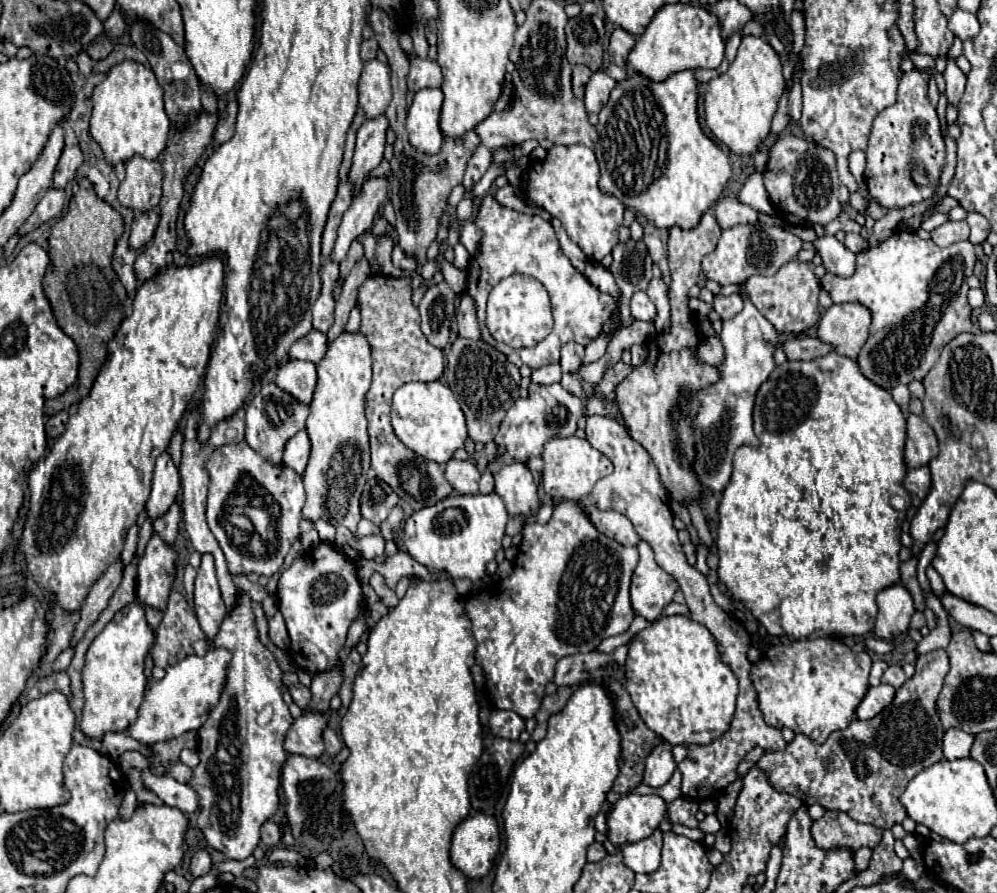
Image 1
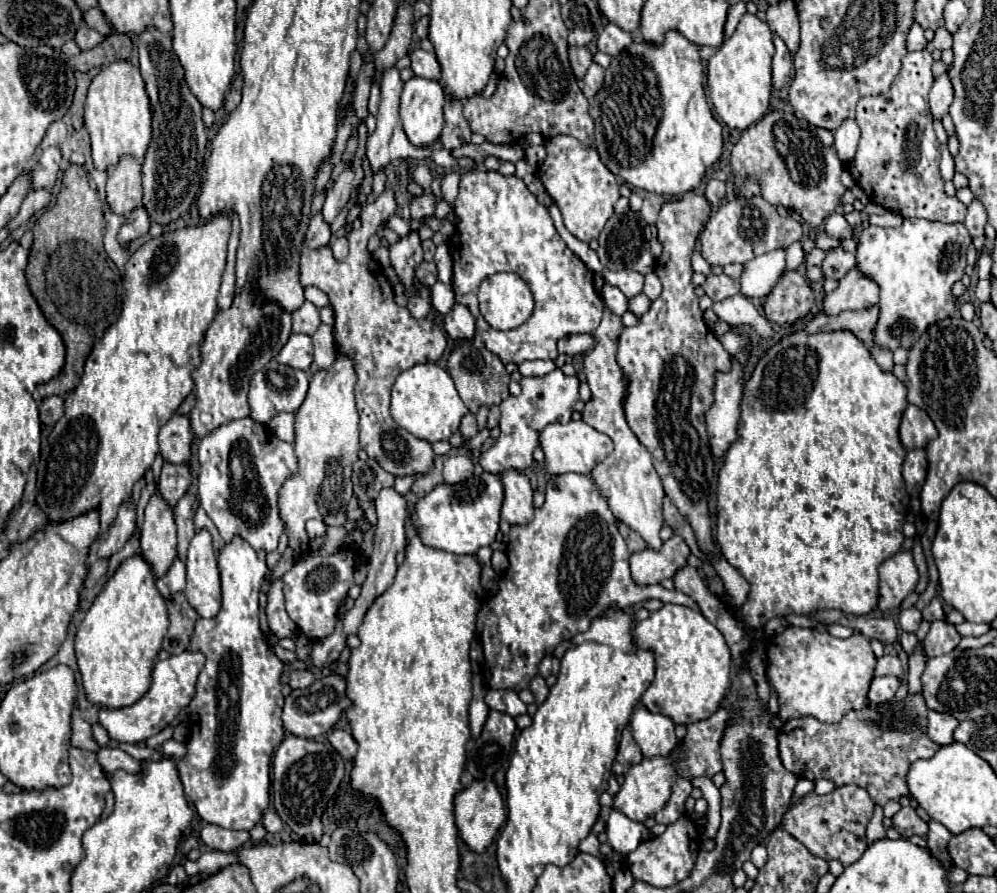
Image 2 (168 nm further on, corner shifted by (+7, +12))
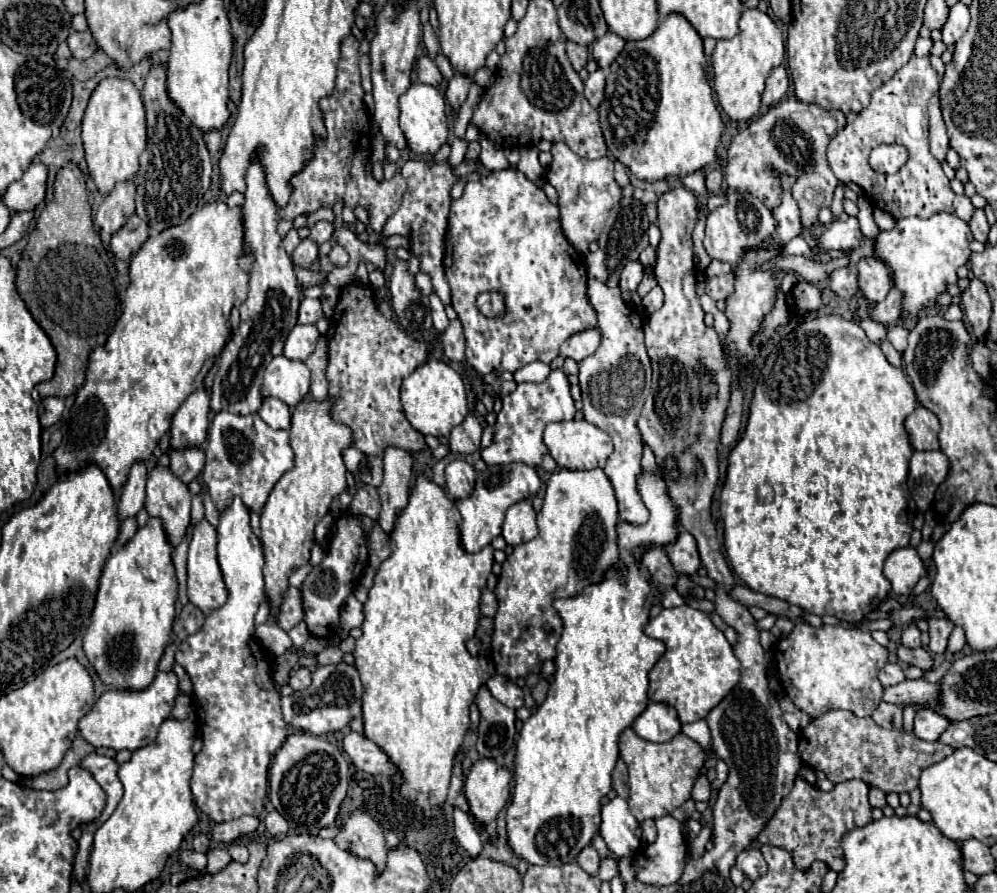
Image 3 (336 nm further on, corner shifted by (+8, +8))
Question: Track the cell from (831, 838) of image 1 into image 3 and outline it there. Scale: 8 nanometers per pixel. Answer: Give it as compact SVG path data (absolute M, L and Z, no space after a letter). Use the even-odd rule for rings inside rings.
M798 777L790 795L782 799L782 805L776 815L758 835L758 841L790 851L798 869L808 869L808 865L818 859L830 865L836 873L840 873L846 865L844 851L840 845L844 835L852 829L866 827L872 821L870 815L872 807L868 803L868 785L864 785L864 781L852 779L834 785L832 791L820 791L818 787L808 785Z

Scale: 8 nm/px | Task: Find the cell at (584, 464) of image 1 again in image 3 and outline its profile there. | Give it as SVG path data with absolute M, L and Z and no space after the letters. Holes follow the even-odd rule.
M560 421L560 423L548 423L544 429L544 445L548 447L548 453L558 463L558 467L568 471L590 471L596 467L604 467L606 459L612 455L612 439L602 429L590 425L588 421Z

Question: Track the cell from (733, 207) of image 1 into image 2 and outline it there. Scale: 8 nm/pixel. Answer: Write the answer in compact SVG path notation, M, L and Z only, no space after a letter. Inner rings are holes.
M709 179L707 189L705 189L705 197L713 205L721 205L725 201L725 183L719 181L719 179Z

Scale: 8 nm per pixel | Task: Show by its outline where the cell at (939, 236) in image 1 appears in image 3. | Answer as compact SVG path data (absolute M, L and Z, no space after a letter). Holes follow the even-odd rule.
M914 57L896 71L896 75L872 93L870 105L864 107L852 125L846 125L828 145L828 163L842 183L856 183L864 197L894 219L900 217L932 217L936 213L950 213L962 221L970 221L974 207L966 195L956 195L944 175L940 161L930 153L926 107L932 95L938 93L940 77L930 67L928 57ZM882 143L896 143L906 147L908 161L896 175L880 175L868 165L868 155Z

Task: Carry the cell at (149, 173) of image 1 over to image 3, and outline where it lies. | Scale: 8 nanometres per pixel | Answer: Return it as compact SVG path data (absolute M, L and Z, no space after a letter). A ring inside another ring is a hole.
M120 181L116 187L106 195L102 201L98 215L96 215L96 225L100 231L106 231L114 235L124 221L128 221L130 215L134 215L134 197L136 197L136 185L132 181Z

